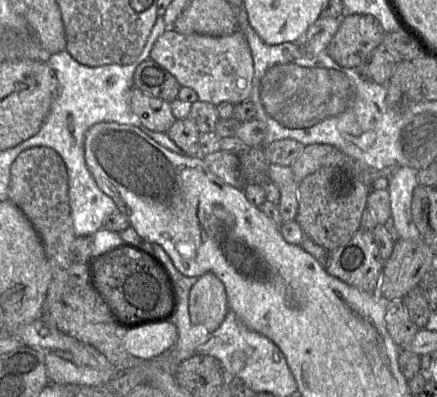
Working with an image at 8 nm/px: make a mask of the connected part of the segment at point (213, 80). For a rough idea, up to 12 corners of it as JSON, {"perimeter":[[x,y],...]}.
{"perimeter":[[167,29],[150,58],[198,101],[250,100],[254,66],[242,31]]}

